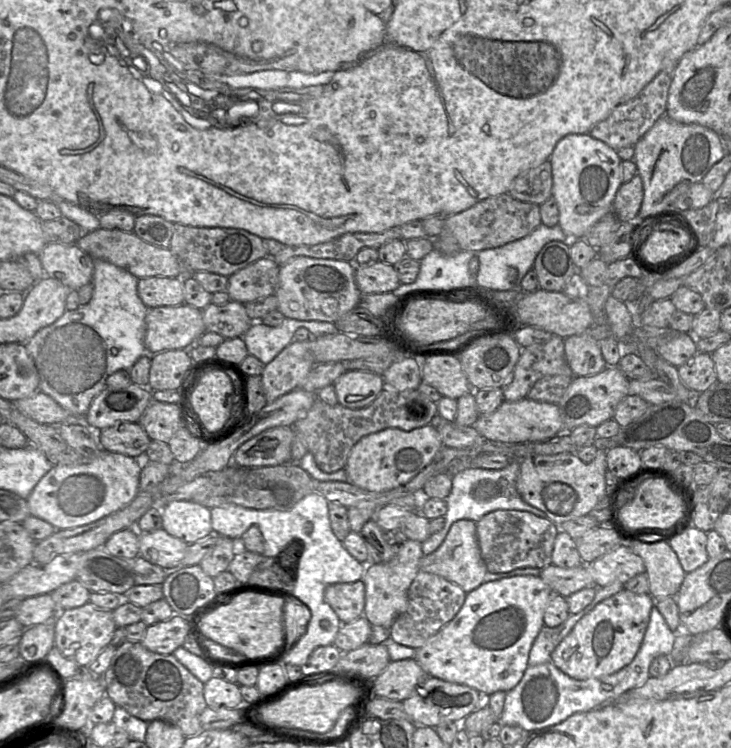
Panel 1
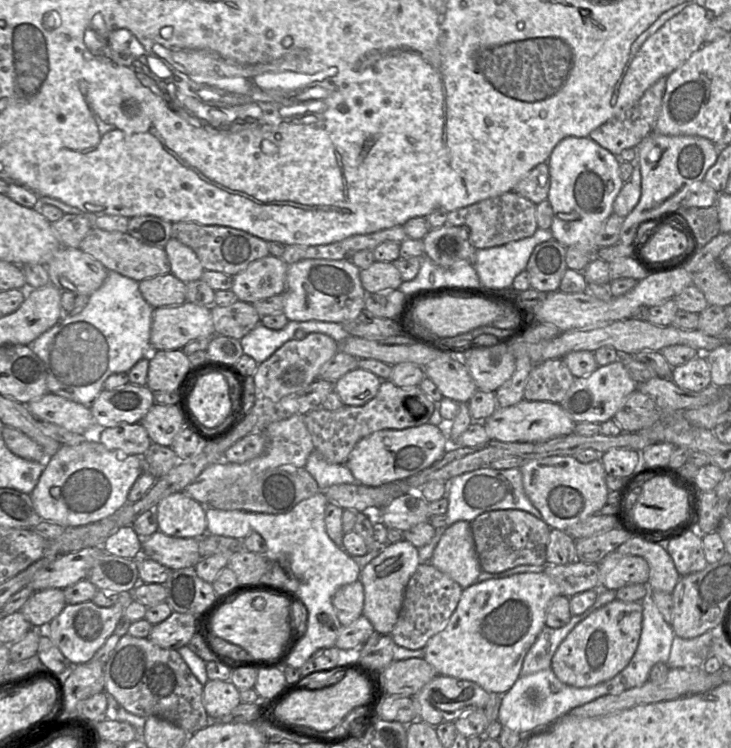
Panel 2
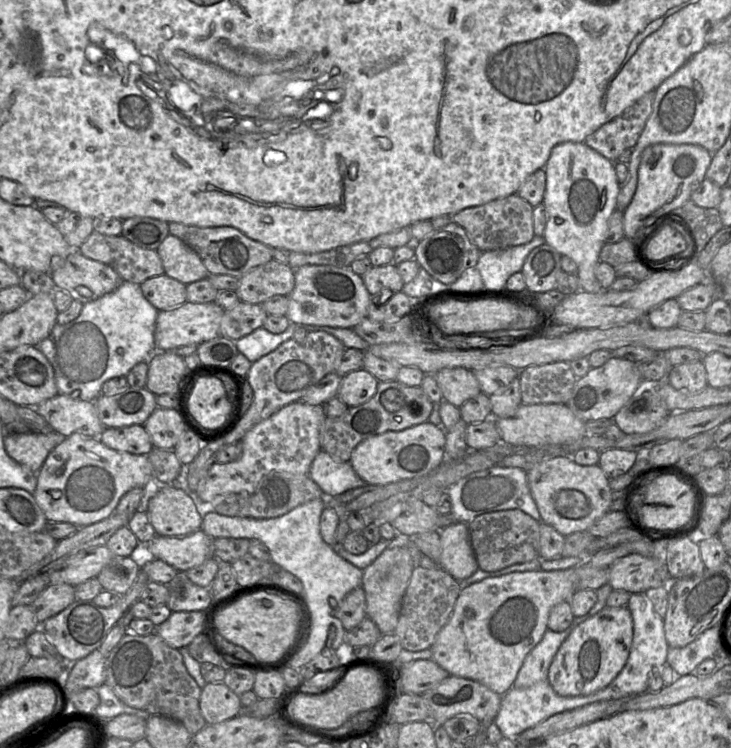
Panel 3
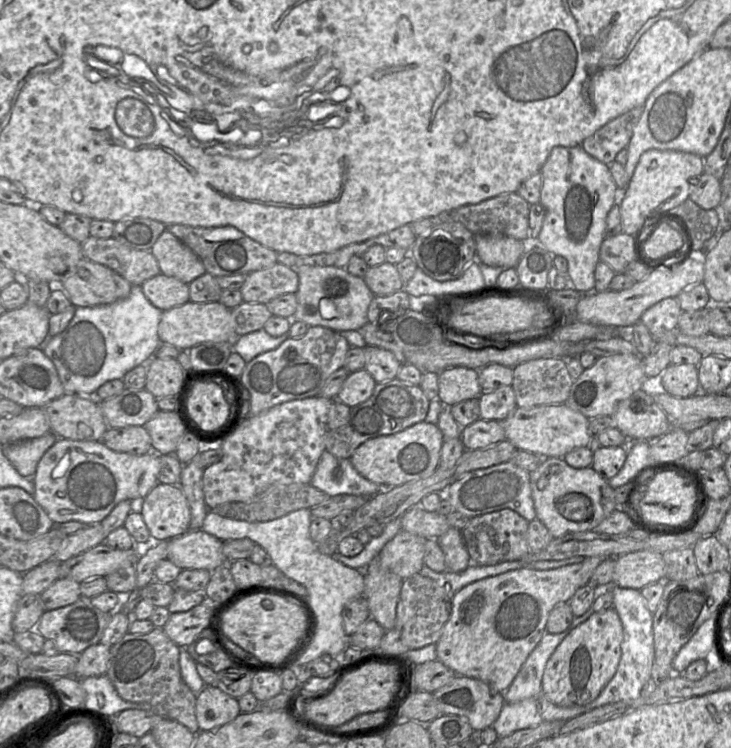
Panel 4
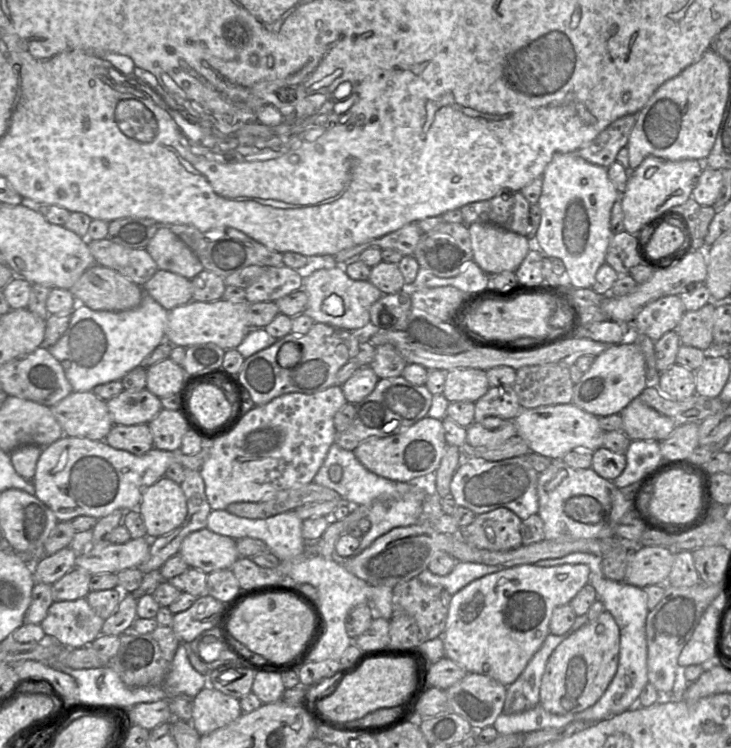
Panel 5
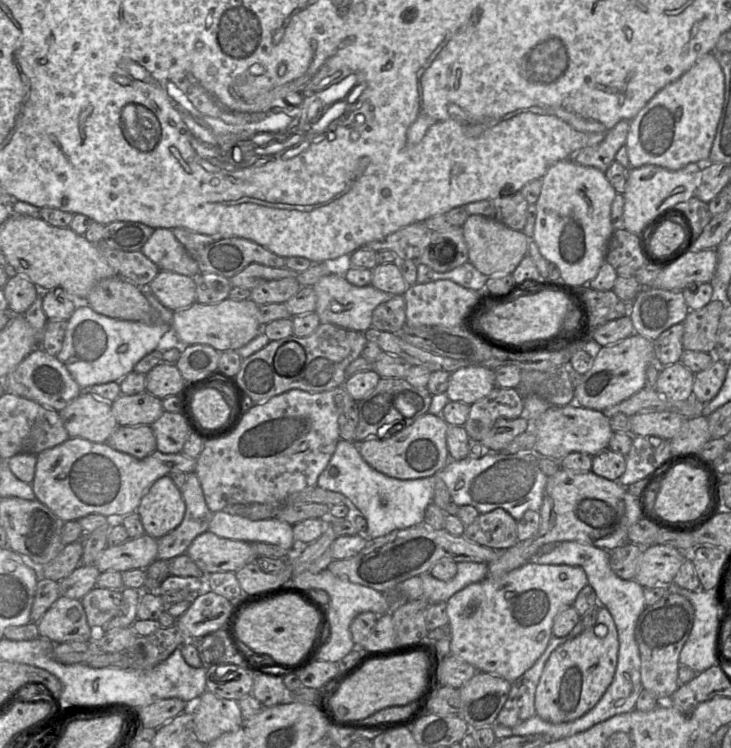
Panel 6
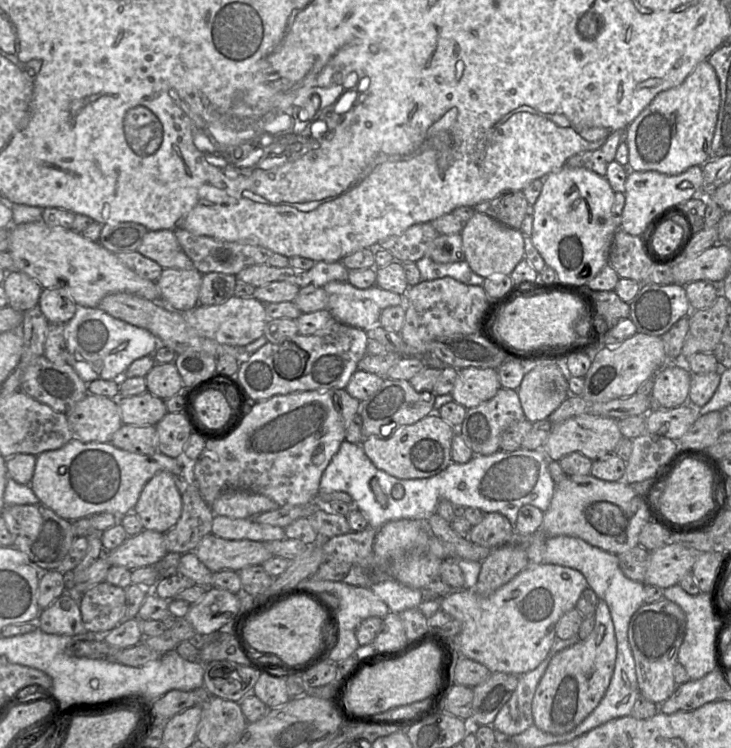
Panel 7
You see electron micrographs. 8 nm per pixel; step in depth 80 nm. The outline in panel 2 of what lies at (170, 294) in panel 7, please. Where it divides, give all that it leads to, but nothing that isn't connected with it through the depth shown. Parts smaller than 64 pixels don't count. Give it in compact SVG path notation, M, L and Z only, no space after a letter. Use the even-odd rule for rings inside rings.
M172 273L144 279L139 282L143 298L155 309L179 306L187 301L186 283Z

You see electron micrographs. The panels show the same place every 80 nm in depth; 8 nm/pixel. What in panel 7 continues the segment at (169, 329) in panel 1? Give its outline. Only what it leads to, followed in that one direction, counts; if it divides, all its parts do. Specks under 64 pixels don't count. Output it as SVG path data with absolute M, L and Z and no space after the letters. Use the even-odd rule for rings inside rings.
M234 295L224 303L211 306L199 304L193 309L181 313L187 325L199 335L234 347L245 347L263 336L268 322L265 304L255 297Z

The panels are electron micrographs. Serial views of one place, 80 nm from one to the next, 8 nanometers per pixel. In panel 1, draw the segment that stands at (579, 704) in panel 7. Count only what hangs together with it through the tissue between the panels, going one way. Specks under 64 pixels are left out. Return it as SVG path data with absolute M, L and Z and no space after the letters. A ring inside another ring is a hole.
M625 589L597 604L580 619L551 654L551 662L564 674L576 680L611 675L630 664L642 644L655 600L650 594L635 594Z

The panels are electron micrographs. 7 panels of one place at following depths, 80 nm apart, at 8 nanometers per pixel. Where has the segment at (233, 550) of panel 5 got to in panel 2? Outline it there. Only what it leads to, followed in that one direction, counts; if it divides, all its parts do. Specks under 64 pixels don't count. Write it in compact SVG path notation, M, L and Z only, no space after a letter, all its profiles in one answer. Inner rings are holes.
M156 531L142 539L144 555L170 570L195 567L200 561L199 538L179 538Z

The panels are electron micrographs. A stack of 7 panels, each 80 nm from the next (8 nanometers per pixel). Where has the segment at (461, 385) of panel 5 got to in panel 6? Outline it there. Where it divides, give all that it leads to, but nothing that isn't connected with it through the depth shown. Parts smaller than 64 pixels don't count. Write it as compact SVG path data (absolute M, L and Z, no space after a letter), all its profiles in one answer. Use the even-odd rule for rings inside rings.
M470 364L450 373L445 392L453 402L472 405L496 387L495 372L478 364Z

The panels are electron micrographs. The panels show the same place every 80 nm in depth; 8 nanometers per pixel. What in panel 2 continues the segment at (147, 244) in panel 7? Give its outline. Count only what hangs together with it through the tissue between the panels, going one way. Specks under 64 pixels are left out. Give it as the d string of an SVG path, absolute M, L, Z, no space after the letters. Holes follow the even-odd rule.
M171 237L164 250L170 262L170 273L184 283L201 279L204 268L190 247Z

